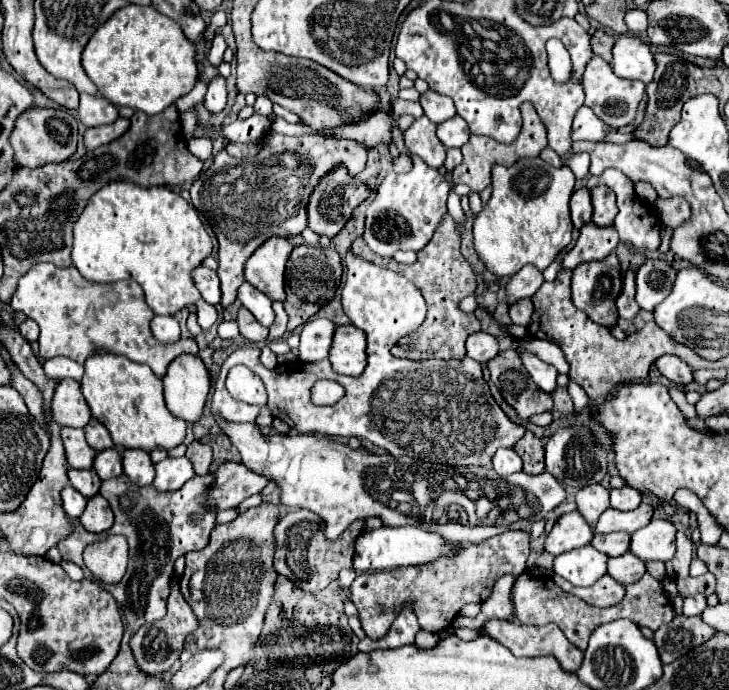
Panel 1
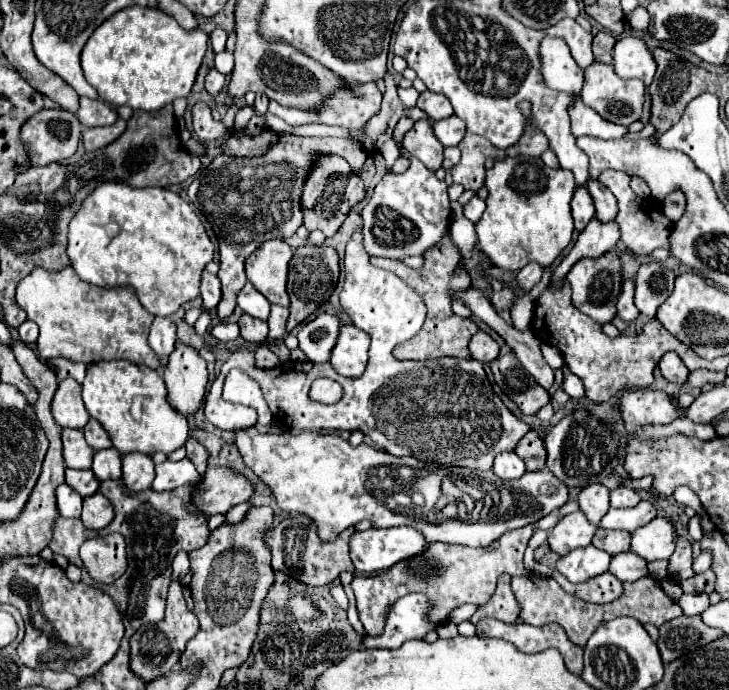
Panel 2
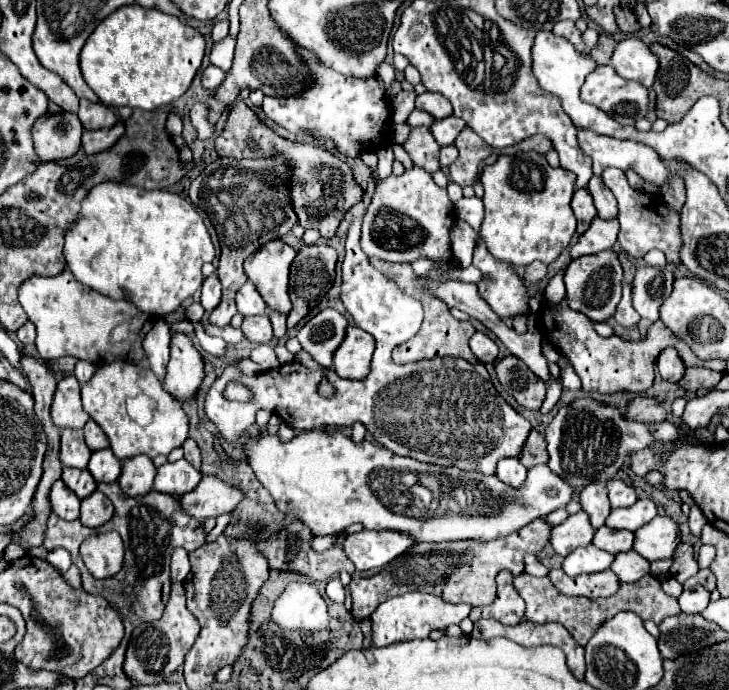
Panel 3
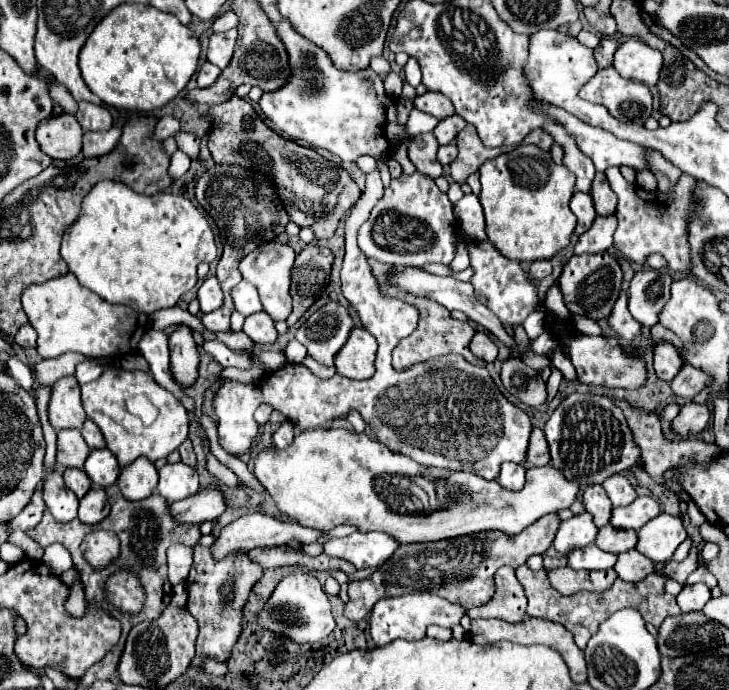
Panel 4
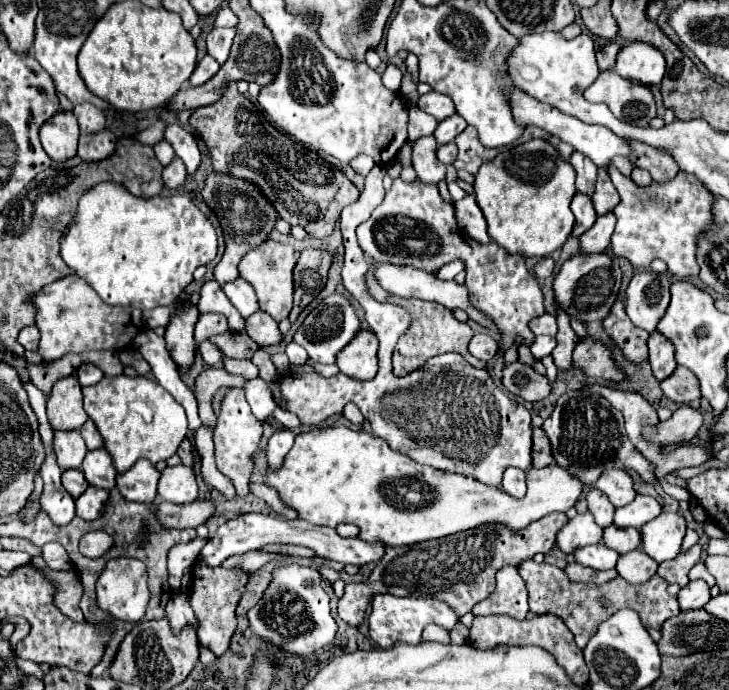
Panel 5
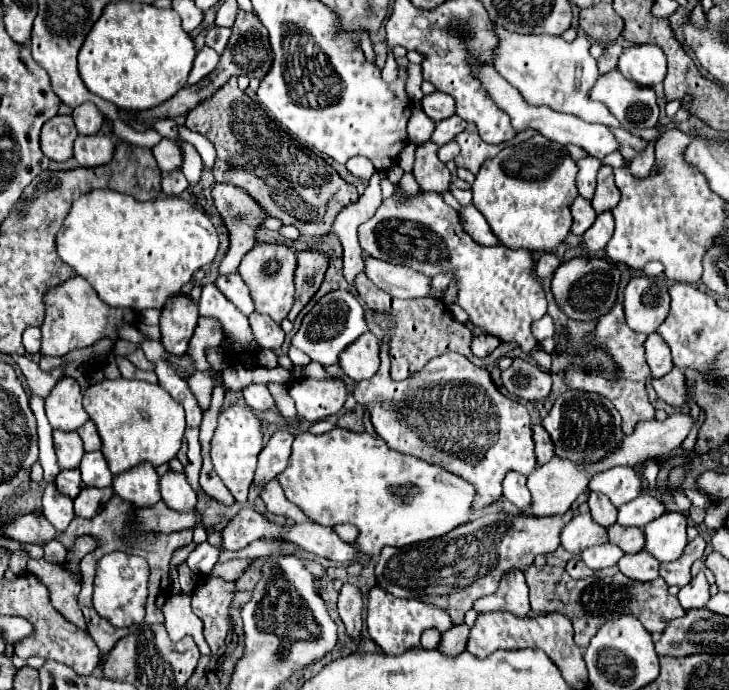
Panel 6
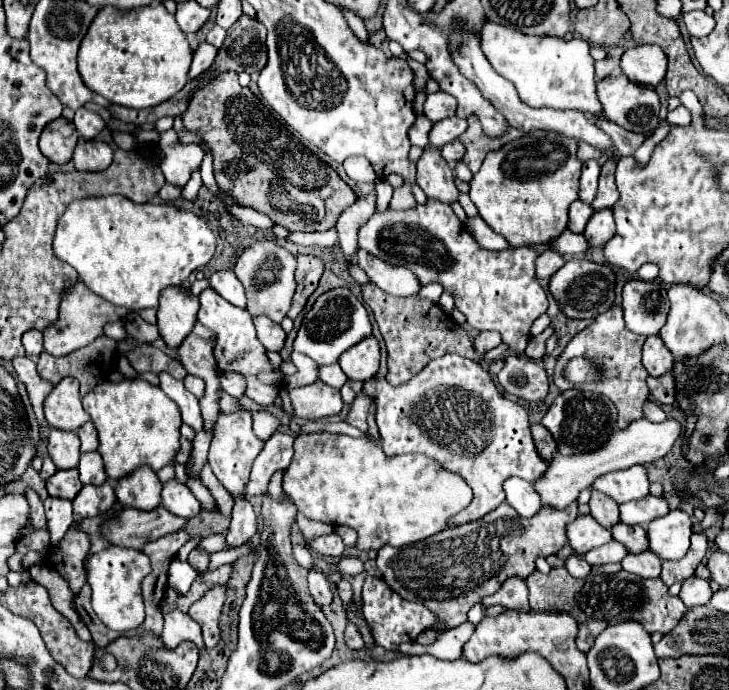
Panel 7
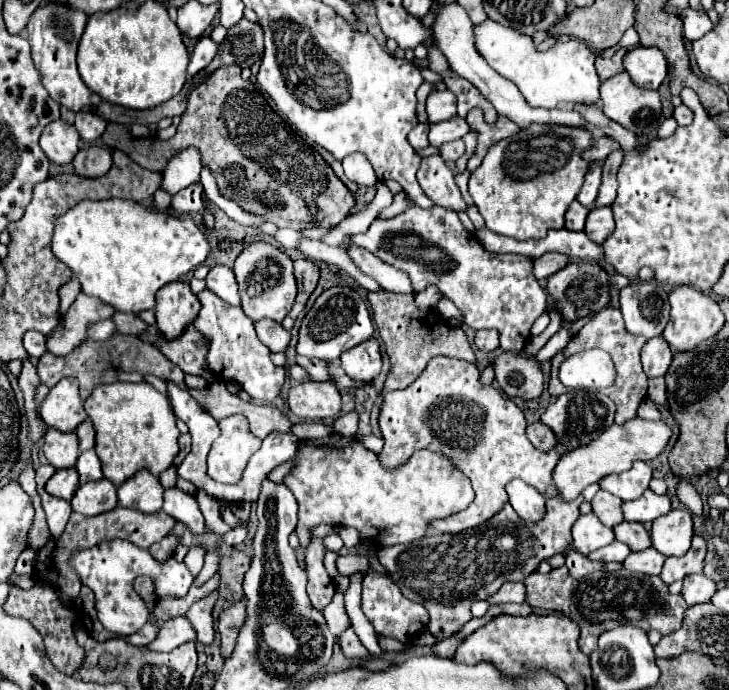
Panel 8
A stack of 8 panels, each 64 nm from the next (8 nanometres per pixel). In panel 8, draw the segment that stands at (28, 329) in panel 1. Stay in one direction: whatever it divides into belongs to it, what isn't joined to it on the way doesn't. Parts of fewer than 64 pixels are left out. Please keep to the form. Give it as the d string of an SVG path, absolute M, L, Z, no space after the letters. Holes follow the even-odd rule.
M26 332L24 334L24 348L28 352L28 356L32 358L40 358L42 354L46 354L46 338L40 332Z

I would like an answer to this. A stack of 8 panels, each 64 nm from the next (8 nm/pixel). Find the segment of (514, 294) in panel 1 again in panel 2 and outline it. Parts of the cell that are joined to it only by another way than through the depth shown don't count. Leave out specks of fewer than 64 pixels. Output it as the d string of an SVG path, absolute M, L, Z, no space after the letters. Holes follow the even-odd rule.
M532 262L532 264L524 266L524 268L518 272L518 284L520 284L524 290L532 290L532 288L540 282L542 274L544 274L544 268L542 268L540 264Z

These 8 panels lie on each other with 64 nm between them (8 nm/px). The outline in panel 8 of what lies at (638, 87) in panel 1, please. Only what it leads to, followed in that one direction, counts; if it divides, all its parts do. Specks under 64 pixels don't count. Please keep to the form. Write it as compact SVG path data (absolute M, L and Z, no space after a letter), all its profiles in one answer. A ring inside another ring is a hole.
M626 72L612 76L600 84L600 98L602 98L602 110L604 114L622 124L626 130L638 134L638 136L656 136L658 128L658 118L660 118L660 94L654 90L638 88Z

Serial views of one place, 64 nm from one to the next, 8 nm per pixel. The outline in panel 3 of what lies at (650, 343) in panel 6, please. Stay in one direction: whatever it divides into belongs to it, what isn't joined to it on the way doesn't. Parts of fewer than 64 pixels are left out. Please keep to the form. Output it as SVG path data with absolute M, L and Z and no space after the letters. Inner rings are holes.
M666 348L658 354L658 360L656 360L656 366L658 366L658 372L660 376L666 380L666 382L678 382L684 374L684 362L682 358L676 354L676 348Z

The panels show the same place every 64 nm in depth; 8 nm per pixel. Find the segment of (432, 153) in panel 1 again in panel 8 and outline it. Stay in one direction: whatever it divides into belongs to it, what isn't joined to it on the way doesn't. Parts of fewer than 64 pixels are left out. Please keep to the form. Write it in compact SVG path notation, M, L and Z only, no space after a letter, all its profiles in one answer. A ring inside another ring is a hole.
M440 156L422 158L420 170L418 170L418 182L434 204L454 212L468 210L468 204L454 182L454 174L450 172L450 168L444 164Z

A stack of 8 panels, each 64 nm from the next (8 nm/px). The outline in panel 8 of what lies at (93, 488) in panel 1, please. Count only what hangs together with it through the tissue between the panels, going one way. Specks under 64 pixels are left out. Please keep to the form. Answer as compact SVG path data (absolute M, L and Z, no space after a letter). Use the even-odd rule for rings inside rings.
M64 468L64 470L56 470L54 476L48 480L46 490L62 500L70 500L74 496L74 492L78 490L80 482L78 482L78 474L74 468Z

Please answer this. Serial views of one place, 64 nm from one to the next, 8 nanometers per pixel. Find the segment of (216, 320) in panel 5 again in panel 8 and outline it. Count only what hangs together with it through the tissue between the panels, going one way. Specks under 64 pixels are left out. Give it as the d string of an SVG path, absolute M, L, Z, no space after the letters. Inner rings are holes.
M188 324L184 328L184 332L174 340L168 340L168 338L160 336L160 340L154 346L170 362L180 366L182 372L200 374L208 382L214 380L212 372L206 368L206 362L204 362L204 354L208 352L208 342L204 342L204 338L200 338L200 334L196 334L196 328L192 324Z

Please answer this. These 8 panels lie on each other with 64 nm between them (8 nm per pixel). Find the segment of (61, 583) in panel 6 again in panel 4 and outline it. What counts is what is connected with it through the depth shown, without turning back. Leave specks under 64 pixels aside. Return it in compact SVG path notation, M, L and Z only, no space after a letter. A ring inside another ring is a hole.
M76 580L76 584L72 584L72 588L68 588L68 590L70 590L70 594L68 594L66 602L64 602L64 608L74 618L82 618L86 608L84 608L84 590L82 590L80 580Z

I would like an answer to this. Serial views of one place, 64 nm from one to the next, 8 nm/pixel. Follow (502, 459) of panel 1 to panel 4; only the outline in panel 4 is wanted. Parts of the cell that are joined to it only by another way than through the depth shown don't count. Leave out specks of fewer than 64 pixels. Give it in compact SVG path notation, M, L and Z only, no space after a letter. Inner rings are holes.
M506 462L502 466L502 470L500 470L500 484L506 490L520 492L524 488L524 474L526 474L526 468L524 466L516 466L512 462Z

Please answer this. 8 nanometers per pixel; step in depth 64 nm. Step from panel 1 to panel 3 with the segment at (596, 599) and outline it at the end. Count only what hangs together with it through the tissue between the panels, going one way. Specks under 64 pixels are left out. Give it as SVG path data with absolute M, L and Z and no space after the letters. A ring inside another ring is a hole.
M554 568L548 572L552 584L566 596L586 596L586 598L606 598L618 590L618 576L612 570L596 572L596 574L580 574L568 576L562 568Z

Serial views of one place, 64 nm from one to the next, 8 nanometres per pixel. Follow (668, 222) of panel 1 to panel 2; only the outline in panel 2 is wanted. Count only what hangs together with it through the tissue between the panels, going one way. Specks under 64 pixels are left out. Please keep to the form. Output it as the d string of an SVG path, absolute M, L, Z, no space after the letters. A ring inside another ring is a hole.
M676 188L672 194L668 194L668 196L662 200L662 210L664 210L664 214L666 214L672 222L676 222L676 220L684 214L686 198L684 198L684 194L680 194L680 192L682 192L682 190Z

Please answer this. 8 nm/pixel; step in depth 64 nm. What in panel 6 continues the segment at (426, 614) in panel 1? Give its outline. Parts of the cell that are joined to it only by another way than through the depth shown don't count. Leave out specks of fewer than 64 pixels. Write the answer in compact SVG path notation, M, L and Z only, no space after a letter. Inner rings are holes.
M572 508L564 514L554 516L508 516L504 512L486 512L484 516L450 530L432 540L424 540L404 548L384 546L376 564L376 582L384 586L396 598L418 598L426 604L434 604L450 614L452 624L462 624L464 614L474 606L474 602L482 596L492 594L498 590L498 582L510 570L524 572L538 554L550 554L560 546L560 534L566 522L574 516ZM344 584L338 596L338 612L346 626L346 632L352 640L360 638L362 632L362 594L358 586Z

